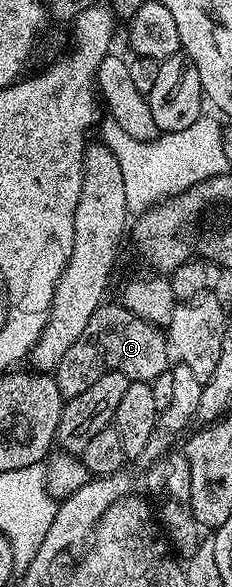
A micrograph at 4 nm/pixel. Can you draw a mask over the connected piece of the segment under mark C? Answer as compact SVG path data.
M104 303L93 311L93 319L89 319L85 331L81 331L77 343L61 355L61 363L55 365L53 376L63 398L70 399L93 387L106 373L125 375L128 382L156 381L168 372L167 355L169 357L168 334L160 326L133 315L133 311L121 303Z

